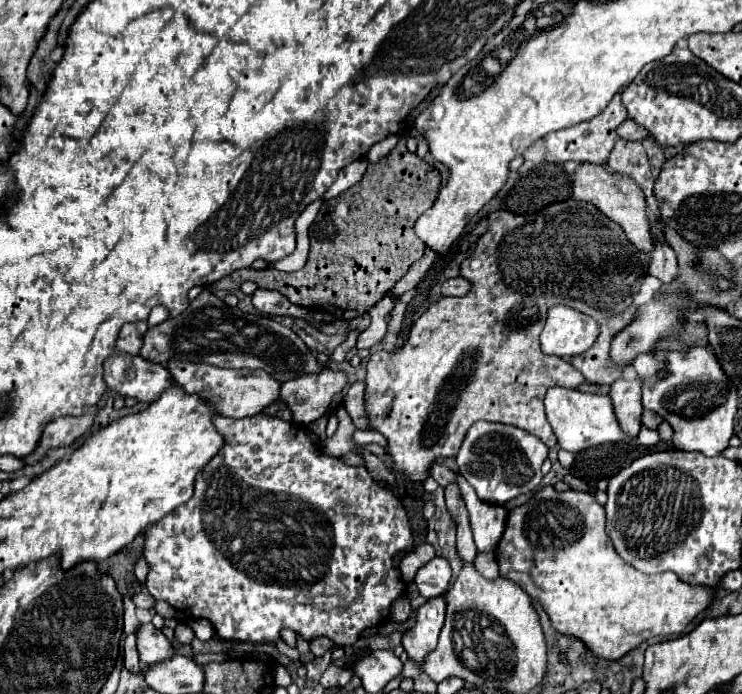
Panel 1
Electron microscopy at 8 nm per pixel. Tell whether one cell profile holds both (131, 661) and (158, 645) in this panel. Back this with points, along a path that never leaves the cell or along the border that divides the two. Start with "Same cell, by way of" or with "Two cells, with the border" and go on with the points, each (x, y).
Two cells, with the border (135, 633), (136, 648), (138, 651), (140, 666), (142, 670)

